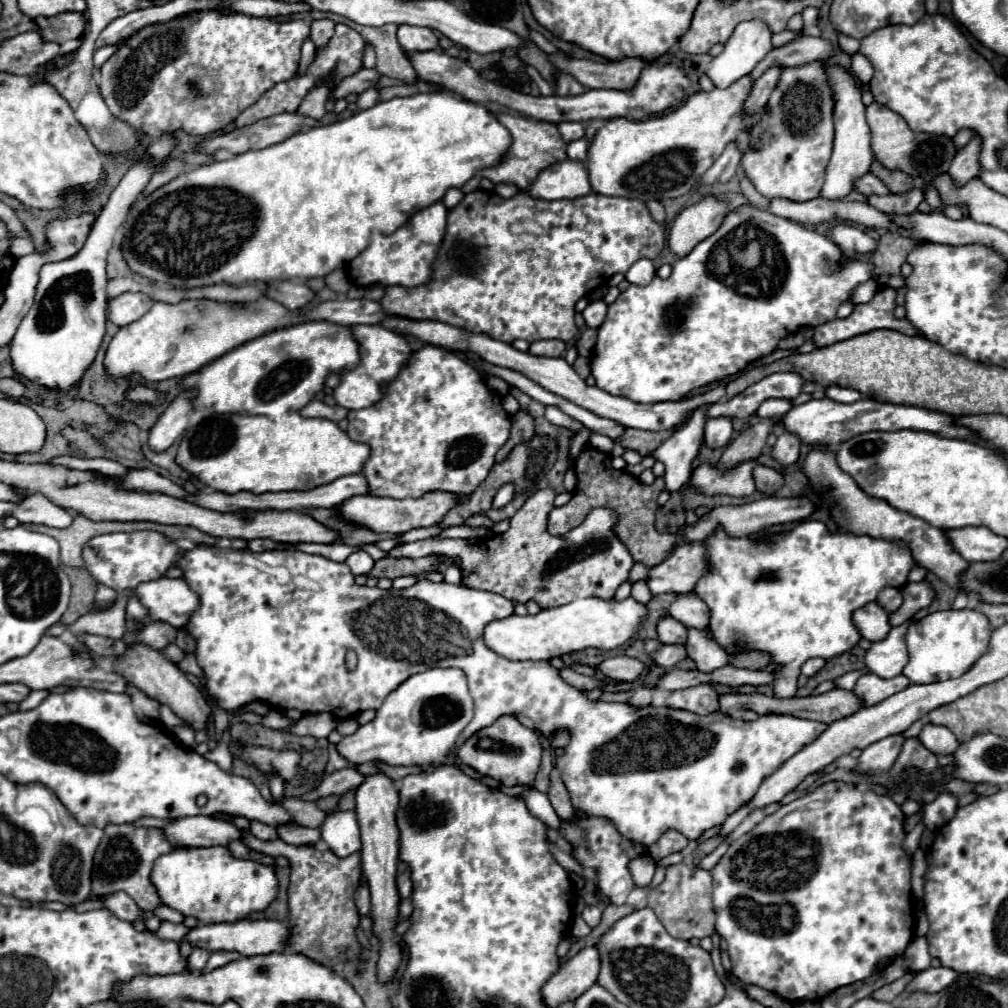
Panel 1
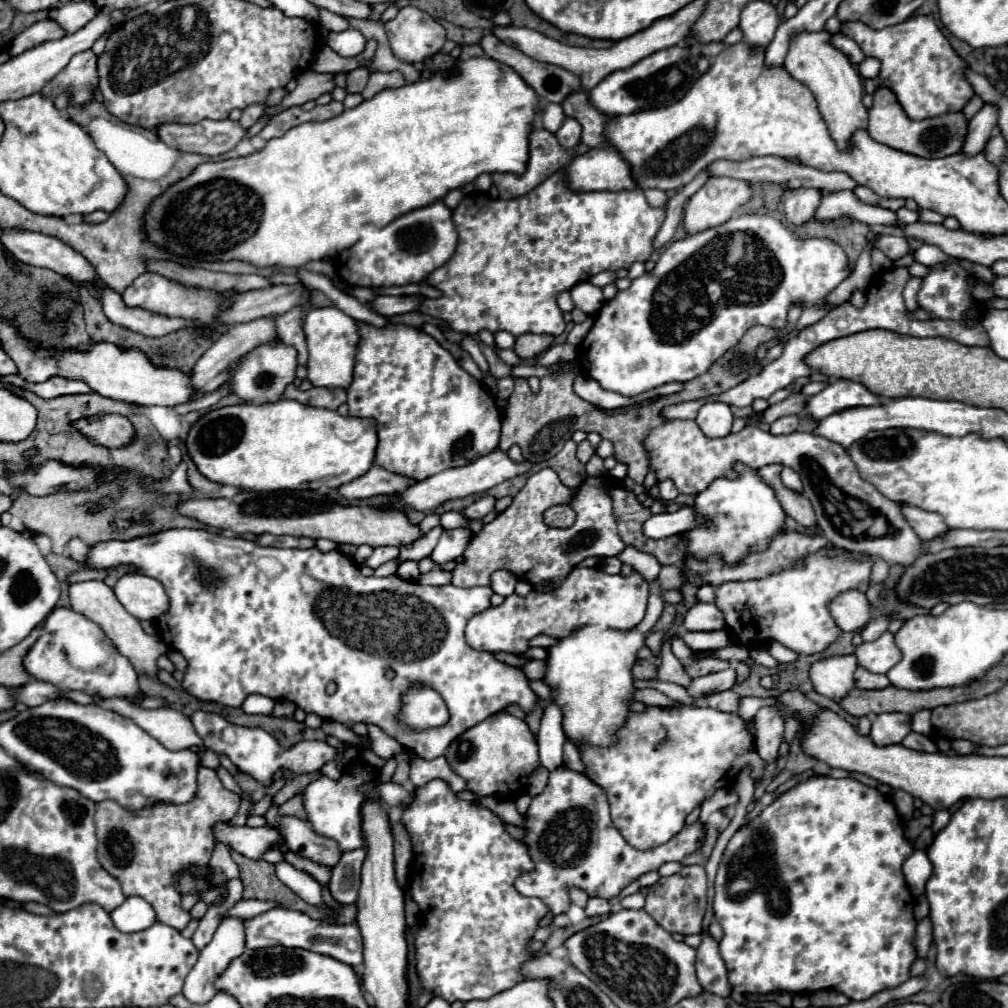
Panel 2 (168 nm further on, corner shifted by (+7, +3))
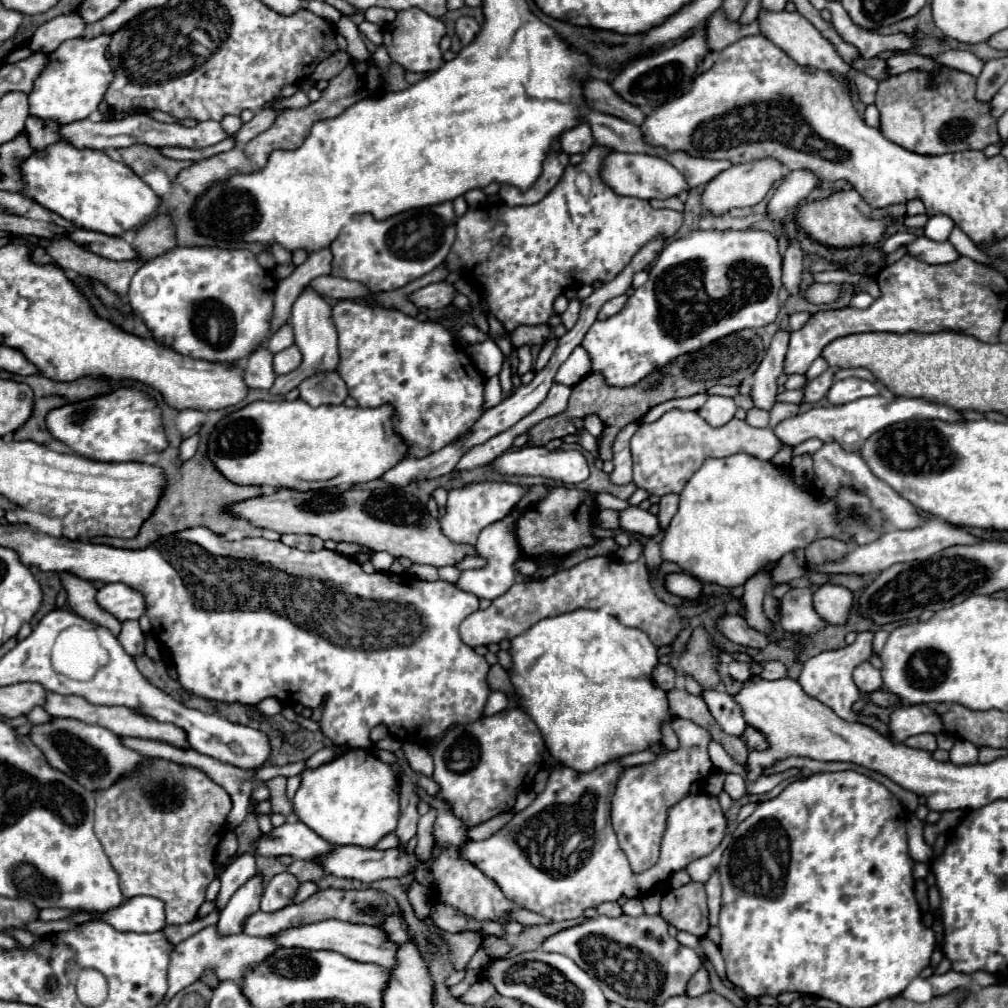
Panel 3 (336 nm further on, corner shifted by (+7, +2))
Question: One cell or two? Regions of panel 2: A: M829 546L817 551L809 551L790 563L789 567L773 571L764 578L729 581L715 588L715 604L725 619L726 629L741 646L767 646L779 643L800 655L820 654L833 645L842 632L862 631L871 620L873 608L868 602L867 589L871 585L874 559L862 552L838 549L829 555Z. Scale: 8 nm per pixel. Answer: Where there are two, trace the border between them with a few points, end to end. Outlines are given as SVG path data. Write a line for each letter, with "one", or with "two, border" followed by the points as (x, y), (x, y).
A: two, border (863, 593), (858, 589), (847, 589), (828, 604), (834, 622), (842, 631)

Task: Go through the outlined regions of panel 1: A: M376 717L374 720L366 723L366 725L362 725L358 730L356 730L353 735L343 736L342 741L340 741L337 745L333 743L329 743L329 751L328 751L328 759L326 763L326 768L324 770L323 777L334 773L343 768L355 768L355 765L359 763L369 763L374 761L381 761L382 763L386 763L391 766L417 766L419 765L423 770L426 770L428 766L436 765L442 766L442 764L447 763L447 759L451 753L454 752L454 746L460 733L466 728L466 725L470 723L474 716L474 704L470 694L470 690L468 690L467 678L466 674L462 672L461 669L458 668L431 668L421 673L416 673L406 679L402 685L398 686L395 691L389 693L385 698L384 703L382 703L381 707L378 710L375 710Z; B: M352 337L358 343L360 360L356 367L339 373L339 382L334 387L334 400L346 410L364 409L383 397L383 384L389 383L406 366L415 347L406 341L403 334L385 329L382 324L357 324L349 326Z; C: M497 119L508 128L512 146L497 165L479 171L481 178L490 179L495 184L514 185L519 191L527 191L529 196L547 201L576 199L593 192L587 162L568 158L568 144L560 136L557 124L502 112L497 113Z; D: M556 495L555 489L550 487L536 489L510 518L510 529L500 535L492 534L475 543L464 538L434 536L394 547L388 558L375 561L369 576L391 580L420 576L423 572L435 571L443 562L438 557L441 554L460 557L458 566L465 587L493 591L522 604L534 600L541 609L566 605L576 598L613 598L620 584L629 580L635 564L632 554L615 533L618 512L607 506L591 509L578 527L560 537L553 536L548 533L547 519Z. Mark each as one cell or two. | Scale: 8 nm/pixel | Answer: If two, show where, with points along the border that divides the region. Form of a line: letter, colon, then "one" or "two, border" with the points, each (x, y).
A: two, border (336, 745), (335, 749), (349, 762), (355, 764)
B: one
C: two, border (567, 158), (545, 168), (526, 190)
D: two, border (437, 555), (433, 553), (421, 557), (399, 558), (389, 556)

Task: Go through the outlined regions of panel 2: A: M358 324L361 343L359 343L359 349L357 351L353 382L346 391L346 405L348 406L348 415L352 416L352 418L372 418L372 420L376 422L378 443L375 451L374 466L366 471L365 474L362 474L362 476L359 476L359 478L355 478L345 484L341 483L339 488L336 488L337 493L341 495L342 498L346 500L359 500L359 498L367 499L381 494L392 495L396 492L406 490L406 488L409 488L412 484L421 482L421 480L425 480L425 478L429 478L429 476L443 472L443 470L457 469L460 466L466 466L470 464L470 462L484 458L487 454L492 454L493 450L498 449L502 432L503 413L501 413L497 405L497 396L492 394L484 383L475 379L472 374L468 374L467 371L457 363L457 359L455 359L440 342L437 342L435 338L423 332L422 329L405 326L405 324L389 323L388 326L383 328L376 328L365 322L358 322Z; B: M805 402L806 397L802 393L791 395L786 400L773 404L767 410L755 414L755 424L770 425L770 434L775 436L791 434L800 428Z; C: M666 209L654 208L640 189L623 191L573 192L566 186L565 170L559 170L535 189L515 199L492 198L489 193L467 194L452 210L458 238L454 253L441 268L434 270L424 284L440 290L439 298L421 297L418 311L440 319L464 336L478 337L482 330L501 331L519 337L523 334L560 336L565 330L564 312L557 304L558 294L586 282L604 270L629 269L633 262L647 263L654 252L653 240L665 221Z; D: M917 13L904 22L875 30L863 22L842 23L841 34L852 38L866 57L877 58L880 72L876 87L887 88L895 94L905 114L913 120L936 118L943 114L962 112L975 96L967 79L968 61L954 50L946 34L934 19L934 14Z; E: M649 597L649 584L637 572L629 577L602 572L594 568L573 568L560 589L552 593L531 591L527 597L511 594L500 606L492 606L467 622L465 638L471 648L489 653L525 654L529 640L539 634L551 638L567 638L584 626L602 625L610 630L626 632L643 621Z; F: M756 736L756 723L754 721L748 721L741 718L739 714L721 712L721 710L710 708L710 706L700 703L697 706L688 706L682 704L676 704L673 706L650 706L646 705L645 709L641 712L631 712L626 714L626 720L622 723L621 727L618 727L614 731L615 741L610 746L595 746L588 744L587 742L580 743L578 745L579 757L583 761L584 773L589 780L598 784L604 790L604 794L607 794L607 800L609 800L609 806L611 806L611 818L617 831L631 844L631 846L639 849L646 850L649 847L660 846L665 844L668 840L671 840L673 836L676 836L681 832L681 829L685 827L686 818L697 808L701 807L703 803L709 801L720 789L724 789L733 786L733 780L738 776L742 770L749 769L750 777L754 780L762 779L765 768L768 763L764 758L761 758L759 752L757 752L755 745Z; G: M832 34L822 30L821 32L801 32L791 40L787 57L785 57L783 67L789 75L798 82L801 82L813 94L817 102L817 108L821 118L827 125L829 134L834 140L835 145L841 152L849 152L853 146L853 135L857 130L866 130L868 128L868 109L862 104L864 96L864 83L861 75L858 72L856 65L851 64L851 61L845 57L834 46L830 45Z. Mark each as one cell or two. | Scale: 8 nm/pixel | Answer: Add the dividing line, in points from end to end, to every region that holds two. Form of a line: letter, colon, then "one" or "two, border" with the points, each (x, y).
A: two, border (374, 466), (378, 465), (399, 476), (416, 481)
B: two, border (800, 417), (796, 414), (782, 415), (769, 424)
C: one
D: one
E: one
F: one
G: one

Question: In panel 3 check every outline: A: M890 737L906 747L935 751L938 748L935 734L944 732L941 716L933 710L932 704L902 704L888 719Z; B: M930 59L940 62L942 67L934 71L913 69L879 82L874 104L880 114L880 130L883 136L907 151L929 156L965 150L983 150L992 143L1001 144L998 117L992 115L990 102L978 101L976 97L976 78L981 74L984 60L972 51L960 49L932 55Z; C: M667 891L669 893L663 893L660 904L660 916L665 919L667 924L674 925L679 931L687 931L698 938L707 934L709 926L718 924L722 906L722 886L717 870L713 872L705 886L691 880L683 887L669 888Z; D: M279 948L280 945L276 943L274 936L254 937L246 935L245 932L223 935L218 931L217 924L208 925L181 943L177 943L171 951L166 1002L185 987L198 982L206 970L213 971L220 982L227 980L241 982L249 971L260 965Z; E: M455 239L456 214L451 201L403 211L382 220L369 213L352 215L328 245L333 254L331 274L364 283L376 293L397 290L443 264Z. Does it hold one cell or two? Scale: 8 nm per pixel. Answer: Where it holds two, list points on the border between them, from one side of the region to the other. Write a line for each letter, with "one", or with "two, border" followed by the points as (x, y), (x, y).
A: two, border (934, 736), (930, 732), (923, 732), (909, 736), (904, 742)
B: two, border (942, 66), (959, 68), (975, 78)
C: two, border (704, 886), (707, 906), (710, 925)
D: one
E: one

